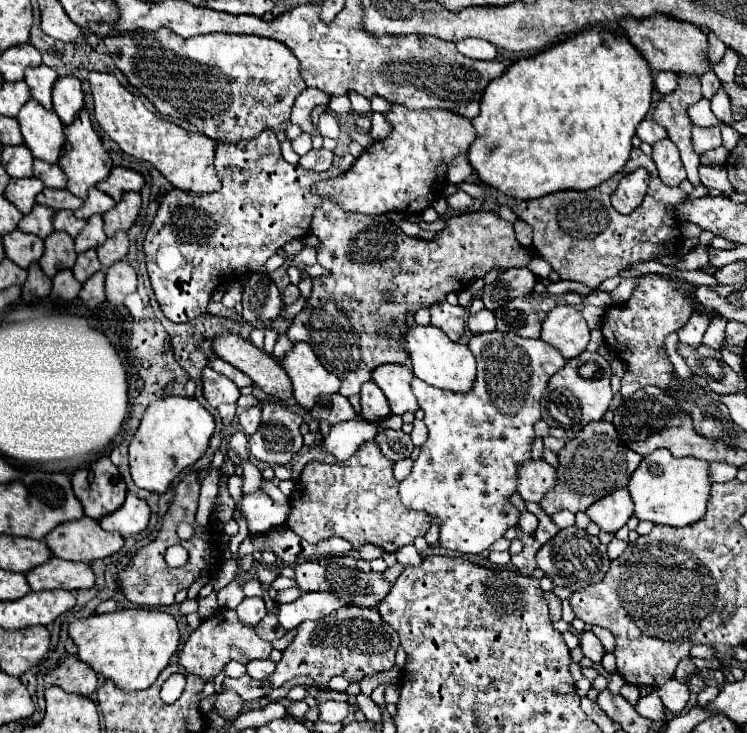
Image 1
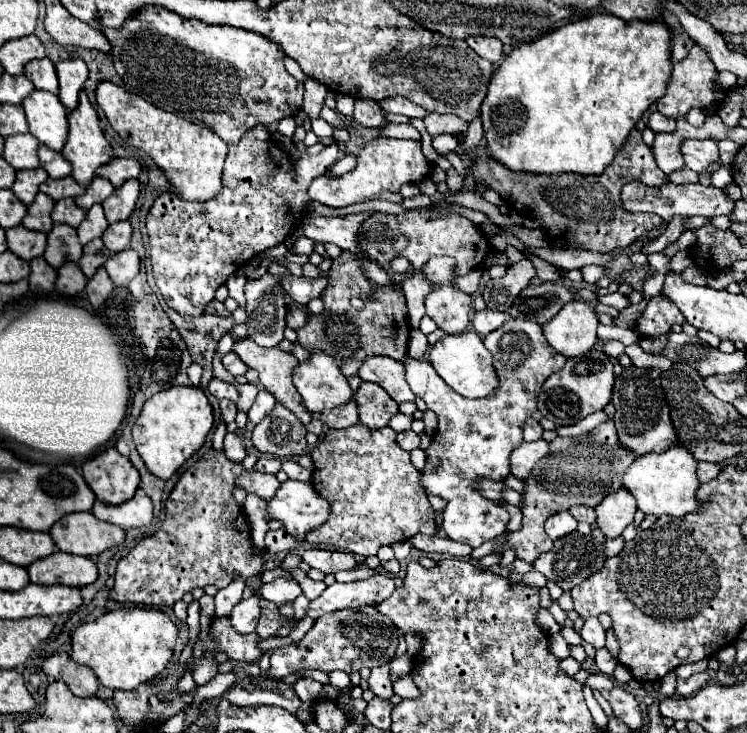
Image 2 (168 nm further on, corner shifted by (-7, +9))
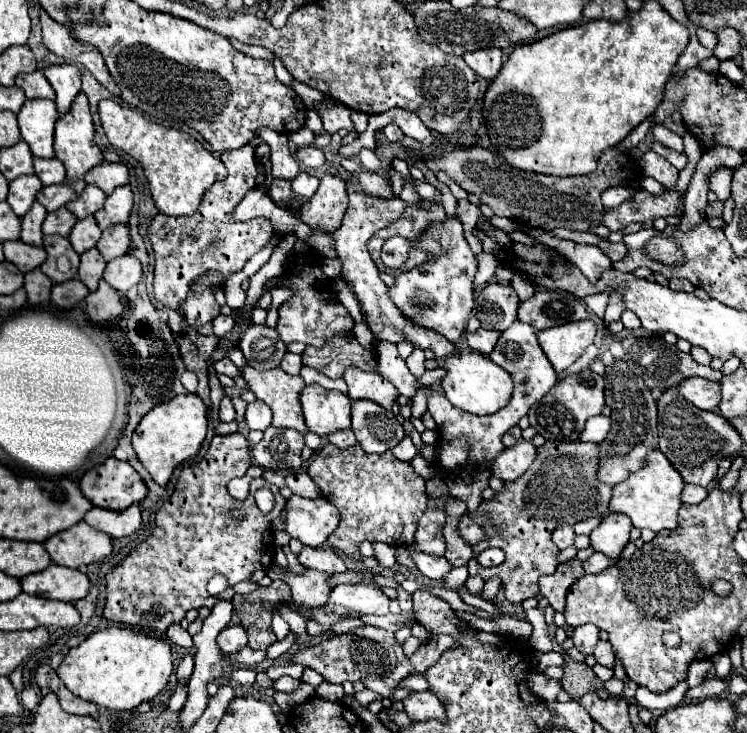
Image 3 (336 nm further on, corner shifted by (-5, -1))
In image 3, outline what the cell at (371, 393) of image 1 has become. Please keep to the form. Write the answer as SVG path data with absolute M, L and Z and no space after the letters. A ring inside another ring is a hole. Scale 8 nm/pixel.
M372 400L352 402L352 430L368 454L392 450L404 438L404 428L392 410L380 408L380 404Z

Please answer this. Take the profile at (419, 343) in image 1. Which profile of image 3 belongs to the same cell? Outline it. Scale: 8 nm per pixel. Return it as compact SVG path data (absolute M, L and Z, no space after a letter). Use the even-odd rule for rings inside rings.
M456 350L452 356L444 358L444 378L442 390L446 398L460 410L470 414L494 414L504 408L512 396L512 378L506 370L496 366L488 356L474 350Z

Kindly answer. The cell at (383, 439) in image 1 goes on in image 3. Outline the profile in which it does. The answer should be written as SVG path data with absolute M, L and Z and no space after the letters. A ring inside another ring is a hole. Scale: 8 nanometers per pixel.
M404 438L402 442L398 442L398 446L392 448L392 454L394 454L398 460L410 462L410 460L418 454L418 450L416 450L416 446L414 446L414 442L412 442L410 438Z

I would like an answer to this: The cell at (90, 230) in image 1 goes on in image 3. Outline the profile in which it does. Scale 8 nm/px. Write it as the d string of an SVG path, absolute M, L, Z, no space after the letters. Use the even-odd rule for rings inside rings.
M88 216L88 218L76 222L76 226L72 228L72 234L70 234L70 242L72 242L72 248L78 254L82 254L82 252L94 248L96 242L100 240L100 236L102 236L100 226L96 224L94 216Z

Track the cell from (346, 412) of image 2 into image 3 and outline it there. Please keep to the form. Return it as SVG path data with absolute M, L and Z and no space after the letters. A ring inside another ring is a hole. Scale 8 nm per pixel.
M346 428L346 430L338 430L338 432L328 434L328 442L338 448L350 448L356 444L356 436L354 436L352 428Z

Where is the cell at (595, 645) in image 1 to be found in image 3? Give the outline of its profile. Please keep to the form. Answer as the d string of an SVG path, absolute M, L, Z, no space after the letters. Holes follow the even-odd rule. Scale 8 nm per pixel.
M582 624L574 628L574 646L584 654L590 656L594 654L594 648L598 644L598 628L594 624Z

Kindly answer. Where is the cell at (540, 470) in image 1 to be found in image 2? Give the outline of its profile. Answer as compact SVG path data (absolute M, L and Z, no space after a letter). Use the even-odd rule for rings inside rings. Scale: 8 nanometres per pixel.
M534 440L534 442L522 442L522 446L514 448L514 454L510 456L510 472L526 480L534 464L548 454L548 442L546 440Z

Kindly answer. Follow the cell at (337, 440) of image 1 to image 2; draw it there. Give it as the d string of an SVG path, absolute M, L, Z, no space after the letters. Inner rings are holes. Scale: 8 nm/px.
M398 412L398 414L390 420L390 426L392 426L396 432L404 432L404 430L410 430L412 420L414 420L414 416L406 416L406 414L400 414L400 412Z

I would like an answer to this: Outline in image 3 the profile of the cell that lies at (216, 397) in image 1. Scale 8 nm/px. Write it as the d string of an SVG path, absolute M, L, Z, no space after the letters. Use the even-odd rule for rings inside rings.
M224 396L224 398L222 398L222 402L220 402L220 420L222 420L222 422L232 422L232 420L234 420L234 416L236 416L236 412L234 412L232 400Z

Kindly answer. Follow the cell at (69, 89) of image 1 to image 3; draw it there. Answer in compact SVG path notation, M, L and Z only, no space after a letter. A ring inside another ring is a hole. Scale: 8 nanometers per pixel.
M70 64L48 66L44 70L44 76L48 78L48 82L52 84L52 88L56 92L58 112L66 114L70 110L72 100L80 92L80 78L82 78L82 74L80 74L78 66L70 66Z

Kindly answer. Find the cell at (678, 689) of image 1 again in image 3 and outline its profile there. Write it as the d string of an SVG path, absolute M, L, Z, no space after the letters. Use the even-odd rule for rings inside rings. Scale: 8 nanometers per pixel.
M710 676L706 678L702 684L698 684L696 688L690 688L686 692L686 700L704 700L704 698L714 698L714 696L720 696L722 692L726 690L726 682L716 678L716 676Z

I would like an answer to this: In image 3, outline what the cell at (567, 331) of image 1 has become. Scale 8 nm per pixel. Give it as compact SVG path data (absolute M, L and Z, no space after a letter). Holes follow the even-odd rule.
M592 320L566 322L537 333L538 342L556 372L570 368L594 342L594 336L596 324Z

